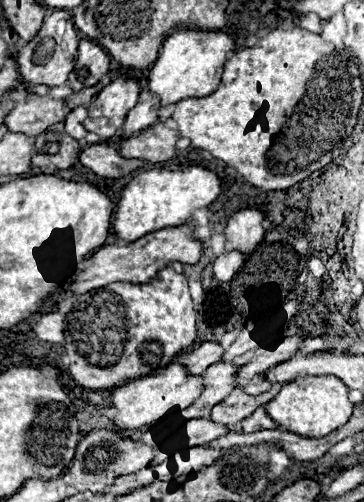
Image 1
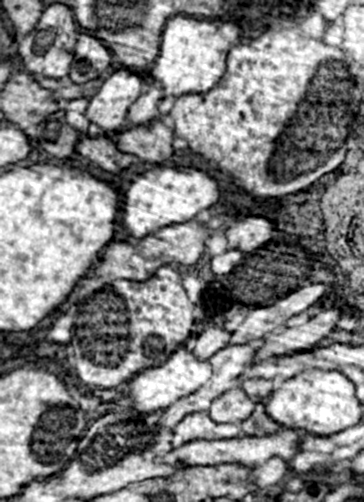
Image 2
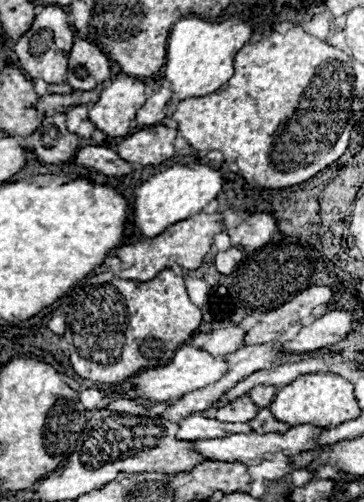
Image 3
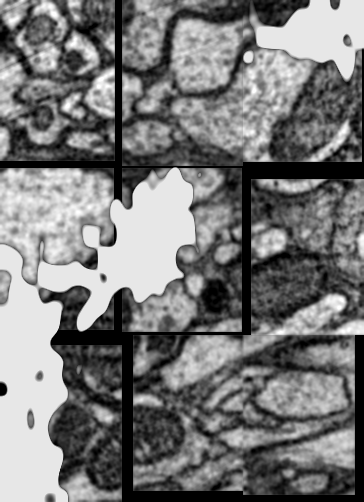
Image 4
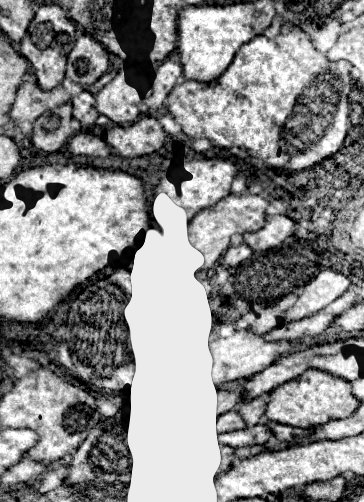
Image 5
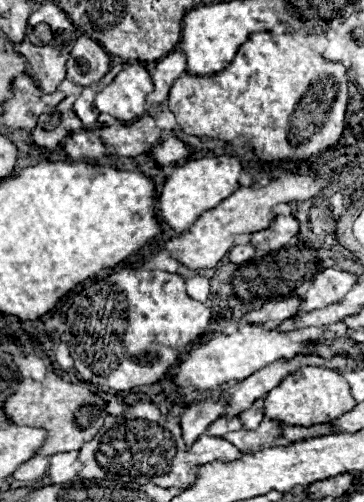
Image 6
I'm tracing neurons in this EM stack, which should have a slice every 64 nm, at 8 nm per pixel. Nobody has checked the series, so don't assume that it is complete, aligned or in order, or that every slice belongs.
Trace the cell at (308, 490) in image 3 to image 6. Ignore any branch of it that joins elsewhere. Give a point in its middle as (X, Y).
(333, 487)

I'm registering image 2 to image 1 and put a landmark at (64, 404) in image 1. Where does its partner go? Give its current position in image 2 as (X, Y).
(66, 404)

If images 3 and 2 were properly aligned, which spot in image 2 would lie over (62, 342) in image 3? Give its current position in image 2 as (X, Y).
(67, 349)

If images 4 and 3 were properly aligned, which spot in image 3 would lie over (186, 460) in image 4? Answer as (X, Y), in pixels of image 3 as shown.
(177, 463)

